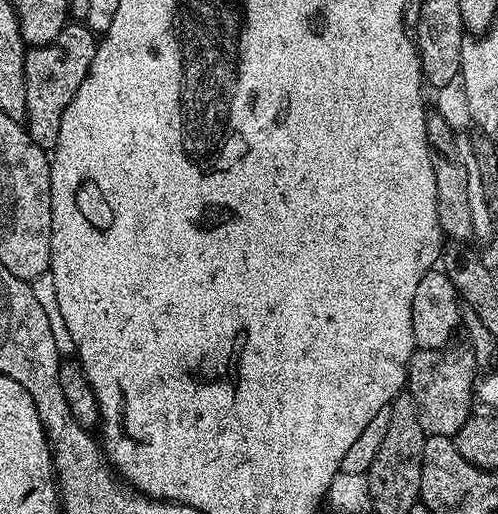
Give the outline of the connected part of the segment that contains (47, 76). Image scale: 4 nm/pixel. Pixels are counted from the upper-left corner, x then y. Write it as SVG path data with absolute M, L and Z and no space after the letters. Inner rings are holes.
M71 21L59 34L57 45L28 50L25 57L25 126L31 140L43 151L54 152L61 133L61 117L65 117L69 101L73 101L77 89L81 89L81 81L85 81L89 73L89 65L93 65L96 46L96 32L82 22Z

